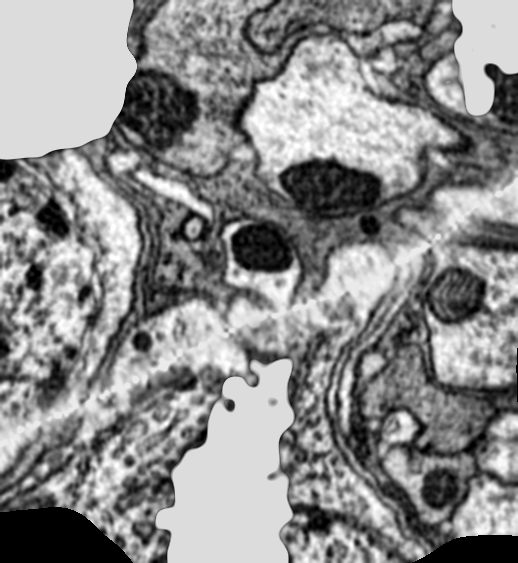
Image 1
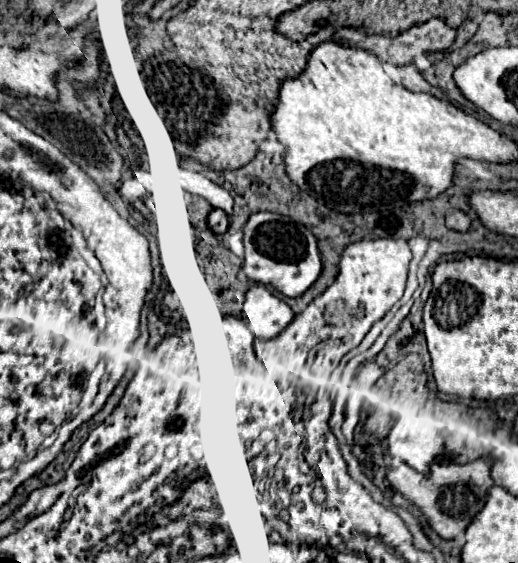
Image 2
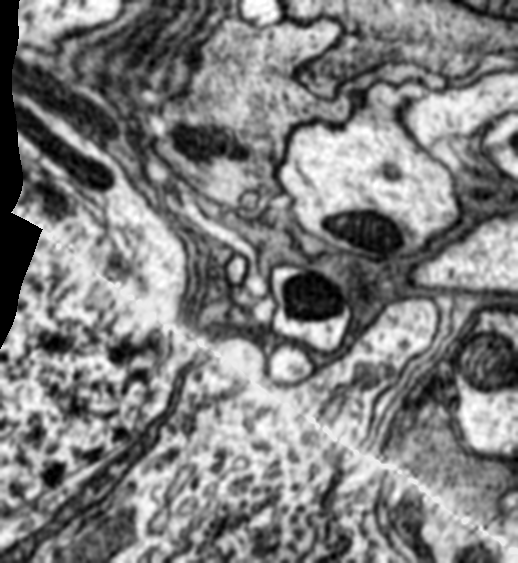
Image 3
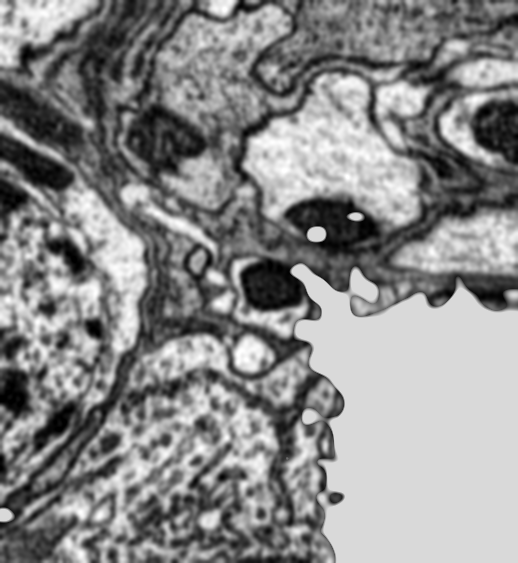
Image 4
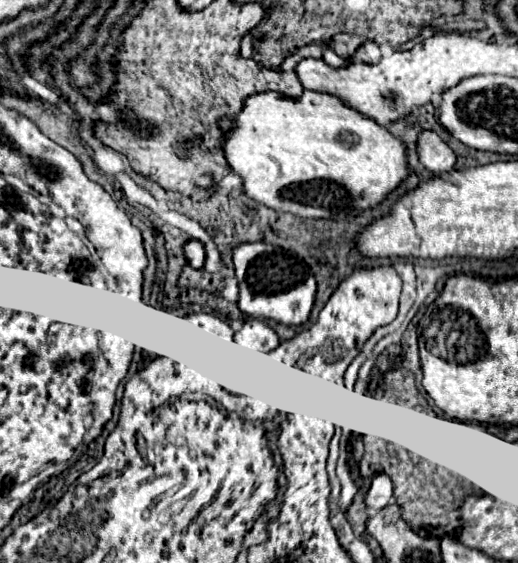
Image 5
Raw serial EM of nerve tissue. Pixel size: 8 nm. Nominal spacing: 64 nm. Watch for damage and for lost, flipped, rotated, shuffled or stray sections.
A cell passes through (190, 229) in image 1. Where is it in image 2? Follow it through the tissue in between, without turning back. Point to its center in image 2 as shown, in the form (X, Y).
(219, 222)

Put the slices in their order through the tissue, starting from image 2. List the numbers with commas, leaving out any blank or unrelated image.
2, 1, 4, 3, 5

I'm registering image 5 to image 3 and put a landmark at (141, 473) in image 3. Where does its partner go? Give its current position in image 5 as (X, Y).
(91, 484)

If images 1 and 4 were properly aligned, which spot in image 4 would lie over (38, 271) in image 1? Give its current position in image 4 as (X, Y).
(49, 304)

